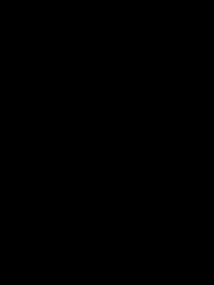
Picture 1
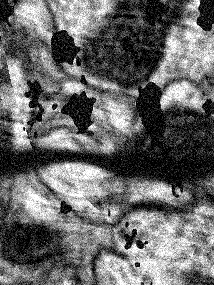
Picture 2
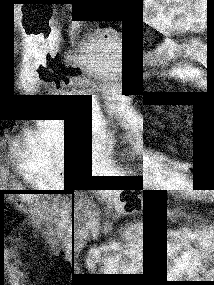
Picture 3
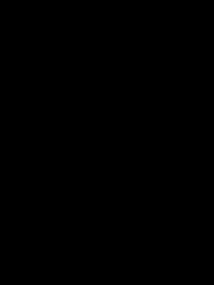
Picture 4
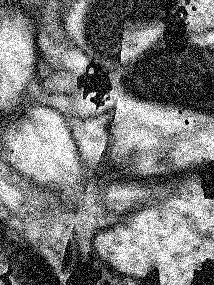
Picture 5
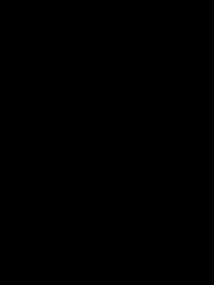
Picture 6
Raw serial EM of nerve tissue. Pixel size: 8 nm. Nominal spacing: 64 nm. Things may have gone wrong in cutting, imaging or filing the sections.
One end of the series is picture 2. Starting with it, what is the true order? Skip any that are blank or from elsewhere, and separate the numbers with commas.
2, 3, 5

